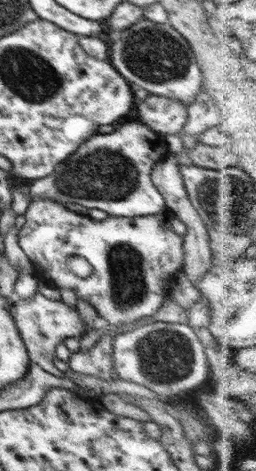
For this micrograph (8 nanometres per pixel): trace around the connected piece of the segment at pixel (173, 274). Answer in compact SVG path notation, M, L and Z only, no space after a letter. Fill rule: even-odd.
M36 199L24 214L26 223L18 234L18 244L36 267L38 280L43 280L59 288L71 288L80 299L90 303L99 314L101 323L108 329L110 325L138 322L145 316L152 316L162 307L167 298L168 288L180 276L183 269L183 237L173 229L170 220L175 218L166 210L155 215L116 217L108 216L104 220L95 220L88 214L71 212L63 204L48 199ZM72 258L84 258L92 274L79 278L70 267Z

